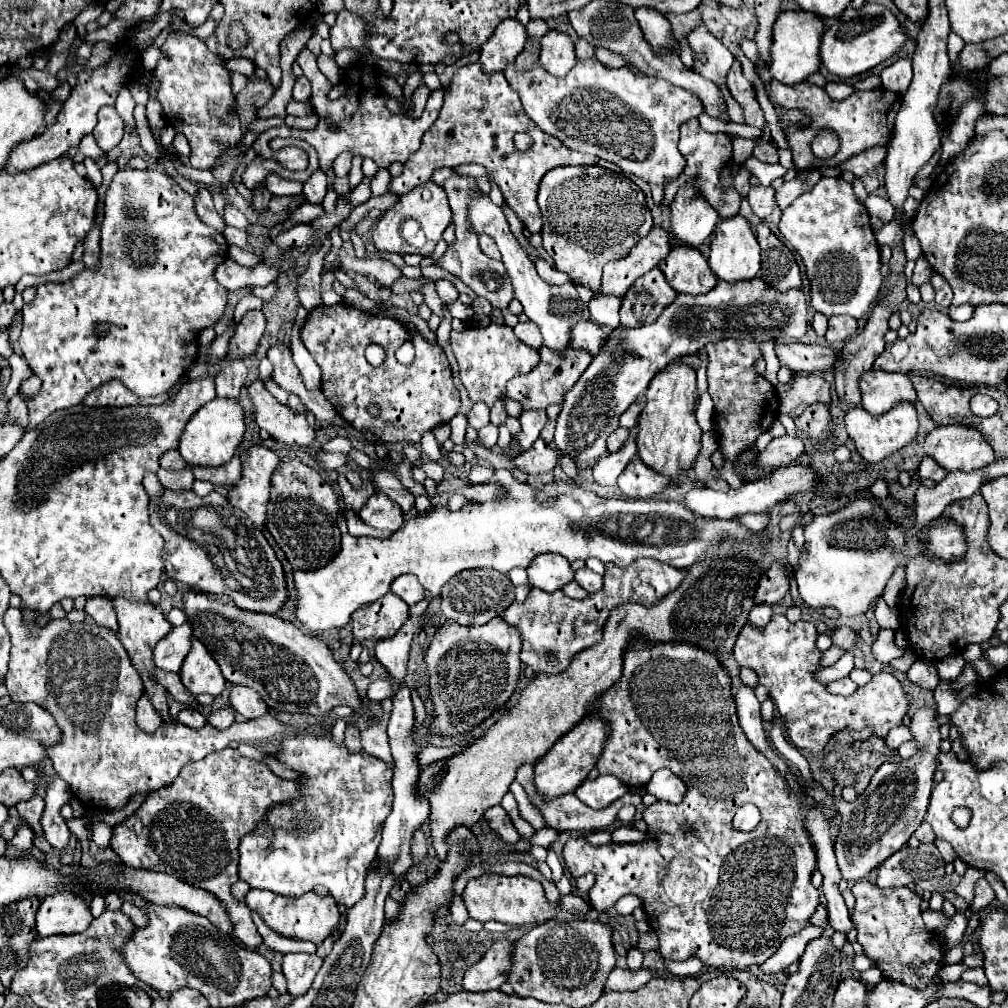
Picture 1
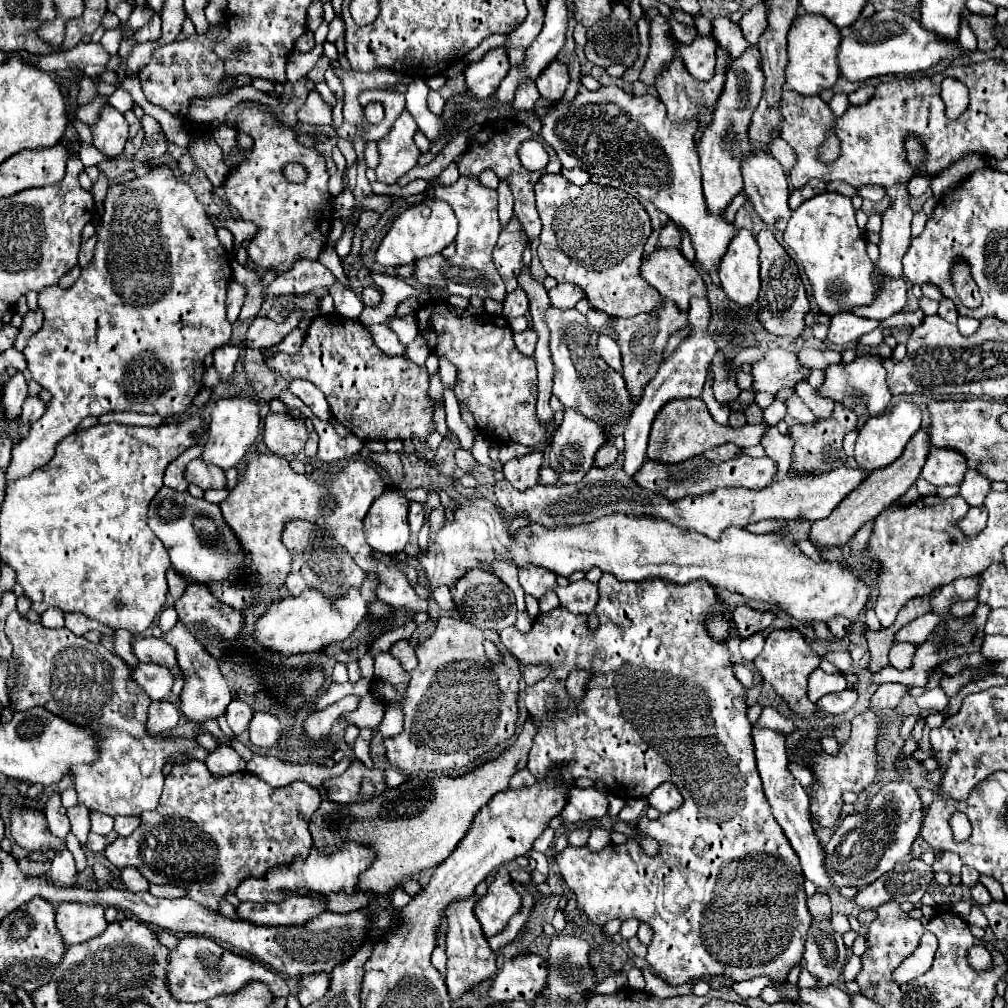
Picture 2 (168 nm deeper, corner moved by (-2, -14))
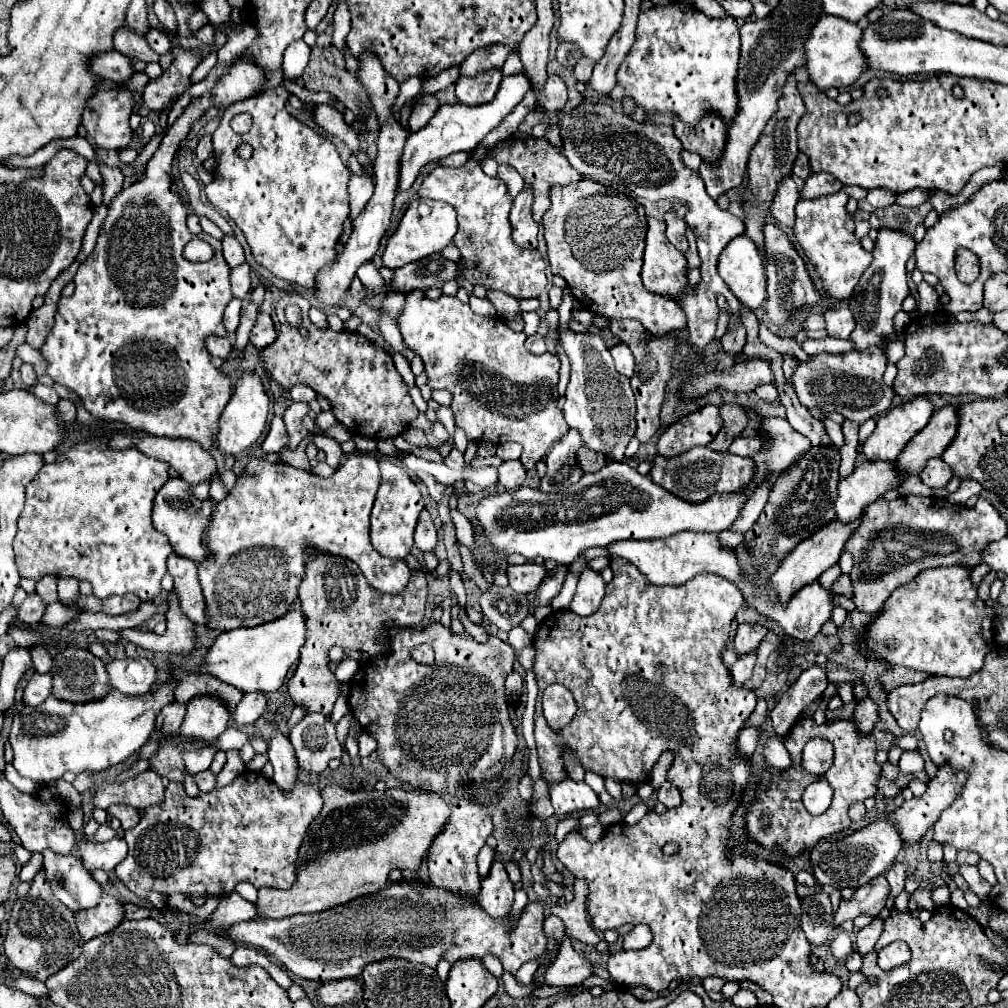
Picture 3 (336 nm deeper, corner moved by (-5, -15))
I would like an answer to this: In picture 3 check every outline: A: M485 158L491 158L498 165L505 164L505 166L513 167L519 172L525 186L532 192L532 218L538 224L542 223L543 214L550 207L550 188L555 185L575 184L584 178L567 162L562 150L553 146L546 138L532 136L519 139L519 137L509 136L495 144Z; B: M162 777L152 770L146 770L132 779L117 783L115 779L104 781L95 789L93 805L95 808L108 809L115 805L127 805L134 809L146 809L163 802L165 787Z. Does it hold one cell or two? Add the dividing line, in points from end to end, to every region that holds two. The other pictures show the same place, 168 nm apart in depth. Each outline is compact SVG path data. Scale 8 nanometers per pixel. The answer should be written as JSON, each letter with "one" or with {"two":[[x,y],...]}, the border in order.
{"A":"one","B":"one"}

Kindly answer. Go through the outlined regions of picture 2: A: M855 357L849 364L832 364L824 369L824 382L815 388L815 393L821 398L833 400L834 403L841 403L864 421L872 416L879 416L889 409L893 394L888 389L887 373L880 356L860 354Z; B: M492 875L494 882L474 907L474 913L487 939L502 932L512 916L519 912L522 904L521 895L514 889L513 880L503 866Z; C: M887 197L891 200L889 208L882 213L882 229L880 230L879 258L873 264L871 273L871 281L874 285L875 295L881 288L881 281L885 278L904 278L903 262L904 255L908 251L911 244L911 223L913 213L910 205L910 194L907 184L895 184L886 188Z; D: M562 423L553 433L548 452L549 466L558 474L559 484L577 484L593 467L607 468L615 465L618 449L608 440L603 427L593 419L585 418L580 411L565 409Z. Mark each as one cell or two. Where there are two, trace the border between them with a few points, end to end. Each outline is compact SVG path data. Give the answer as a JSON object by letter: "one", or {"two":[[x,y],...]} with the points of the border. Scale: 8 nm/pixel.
{"A":"one","B":"one","C":"one","D":{"two":[[608,440],[595,452],[595,466]]}}

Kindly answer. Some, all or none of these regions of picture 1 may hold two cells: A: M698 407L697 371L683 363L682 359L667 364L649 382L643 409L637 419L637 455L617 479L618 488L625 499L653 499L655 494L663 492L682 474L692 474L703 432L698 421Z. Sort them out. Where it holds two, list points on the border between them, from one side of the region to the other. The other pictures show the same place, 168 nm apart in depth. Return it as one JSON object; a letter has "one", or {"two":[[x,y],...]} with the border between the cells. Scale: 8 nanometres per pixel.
{"A":{"two":[[636,455],[652,470],[672,481]]}}

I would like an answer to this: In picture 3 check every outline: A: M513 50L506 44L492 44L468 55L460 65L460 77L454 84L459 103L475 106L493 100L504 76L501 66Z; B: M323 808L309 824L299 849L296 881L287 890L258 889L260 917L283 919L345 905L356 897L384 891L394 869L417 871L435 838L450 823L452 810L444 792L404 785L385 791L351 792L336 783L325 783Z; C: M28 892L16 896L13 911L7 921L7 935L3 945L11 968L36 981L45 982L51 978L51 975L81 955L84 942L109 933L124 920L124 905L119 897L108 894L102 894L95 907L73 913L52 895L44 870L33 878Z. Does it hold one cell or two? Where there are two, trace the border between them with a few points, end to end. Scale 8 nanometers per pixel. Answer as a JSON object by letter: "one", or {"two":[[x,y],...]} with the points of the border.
{"A":{"two":[[500,69],[487,68],[472,75],[460,76]]},"B":"one","C":{"two":[[76,913],[74,915],[75,925],[78,935],[84,941]]}}

